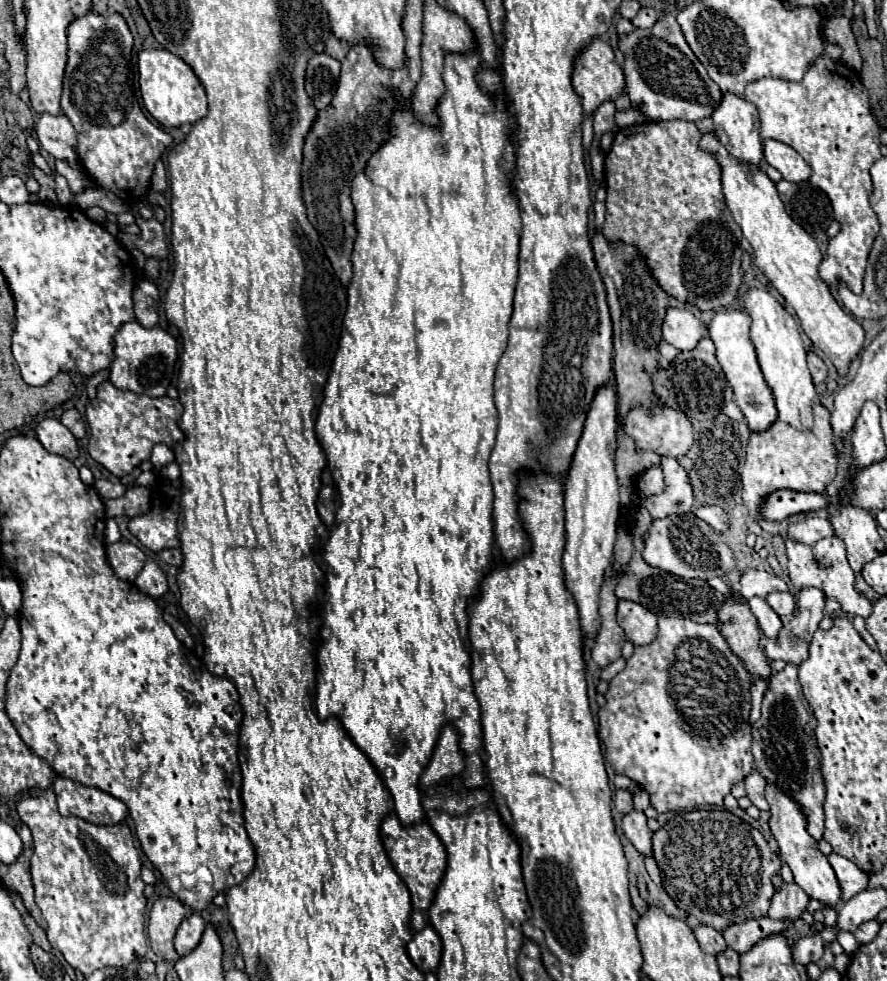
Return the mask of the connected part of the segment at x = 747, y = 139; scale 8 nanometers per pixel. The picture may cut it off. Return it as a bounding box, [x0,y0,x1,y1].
[711,93,763,167]

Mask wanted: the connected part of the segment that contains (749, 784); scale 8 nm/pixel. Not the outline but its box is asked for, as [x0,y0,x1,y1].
[745,771,769,811]

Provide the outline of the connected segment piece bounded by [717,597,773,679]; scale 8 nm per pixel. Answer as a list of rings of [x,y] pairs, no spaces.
[[[731,597],[719,609],[719,631],[727,639],[733,653],[743,659],[753,677],[771,677],[771,661],[765,657],[765,651],[757,645],[761,631],[757,619],[749,611],[743,597]]]

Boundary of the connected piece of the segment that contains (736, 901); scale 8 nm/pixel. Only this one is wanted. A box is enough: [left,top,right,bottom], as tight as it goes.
[653,809,781,933]

